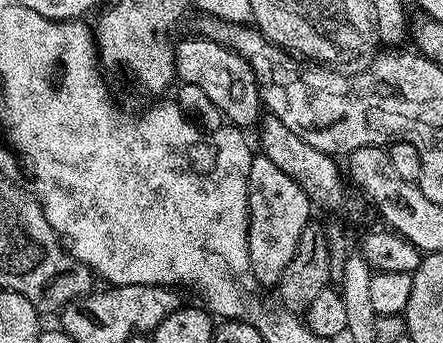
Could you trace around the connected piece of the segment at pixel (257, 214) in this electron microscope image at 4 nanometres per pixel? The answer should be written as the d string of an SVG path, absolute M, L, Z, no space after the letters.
M271 174L267 180L267 196L248 195L247 241L251 269L261 286L278 285L285 266L293 258L301 242L301 230L312 223L313 205L311 199L293 182L293 178L282 174Z

